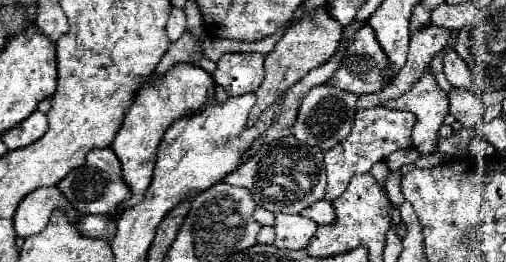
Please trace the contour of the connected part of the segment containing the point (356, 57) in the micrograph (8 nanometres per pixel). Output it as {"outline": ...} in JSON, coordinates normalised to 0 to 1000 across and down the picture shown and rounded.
{"outline":[[[721,92],[690,191],[682,191],[670,267],[646,321],[706,366],[721,351],[753,351],[781,298],[769,290],[757,305],[757,260],[765,260],[765,214],[757,214],[757,183],[749,183],[741,130],[729,92]]]}

